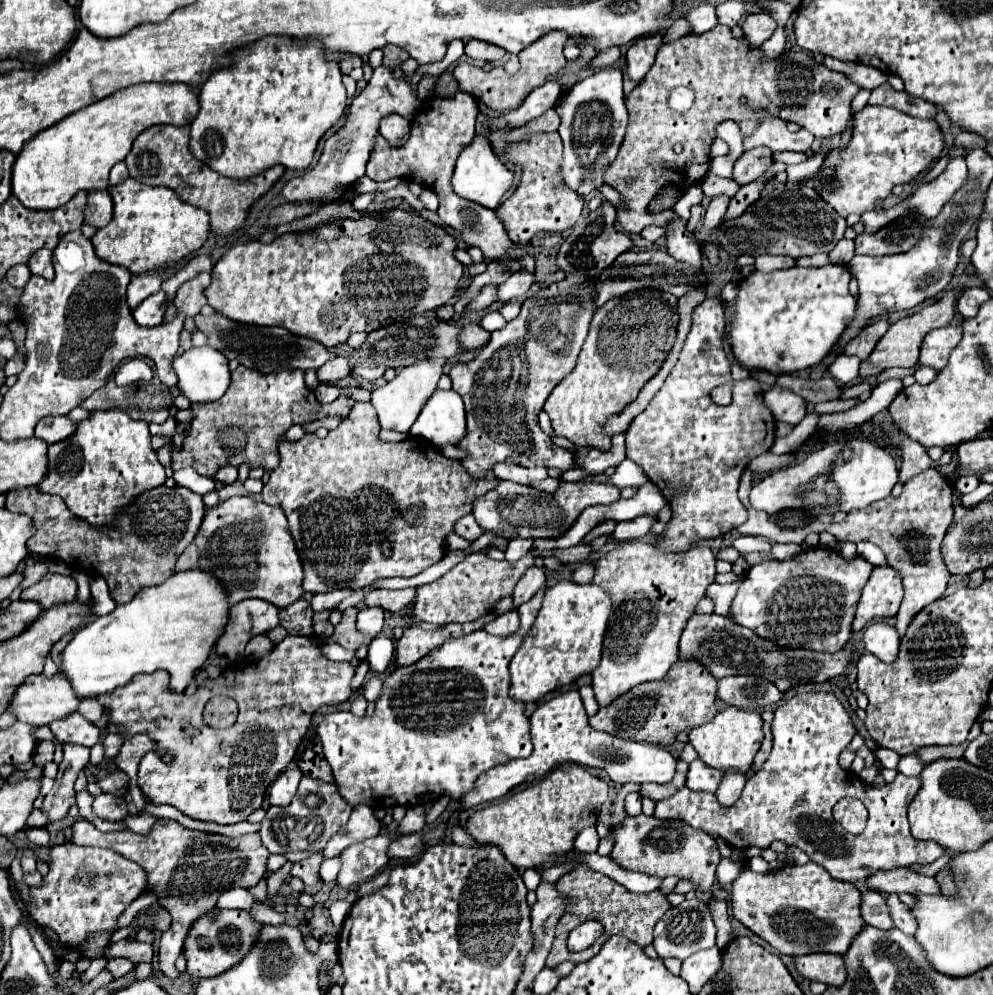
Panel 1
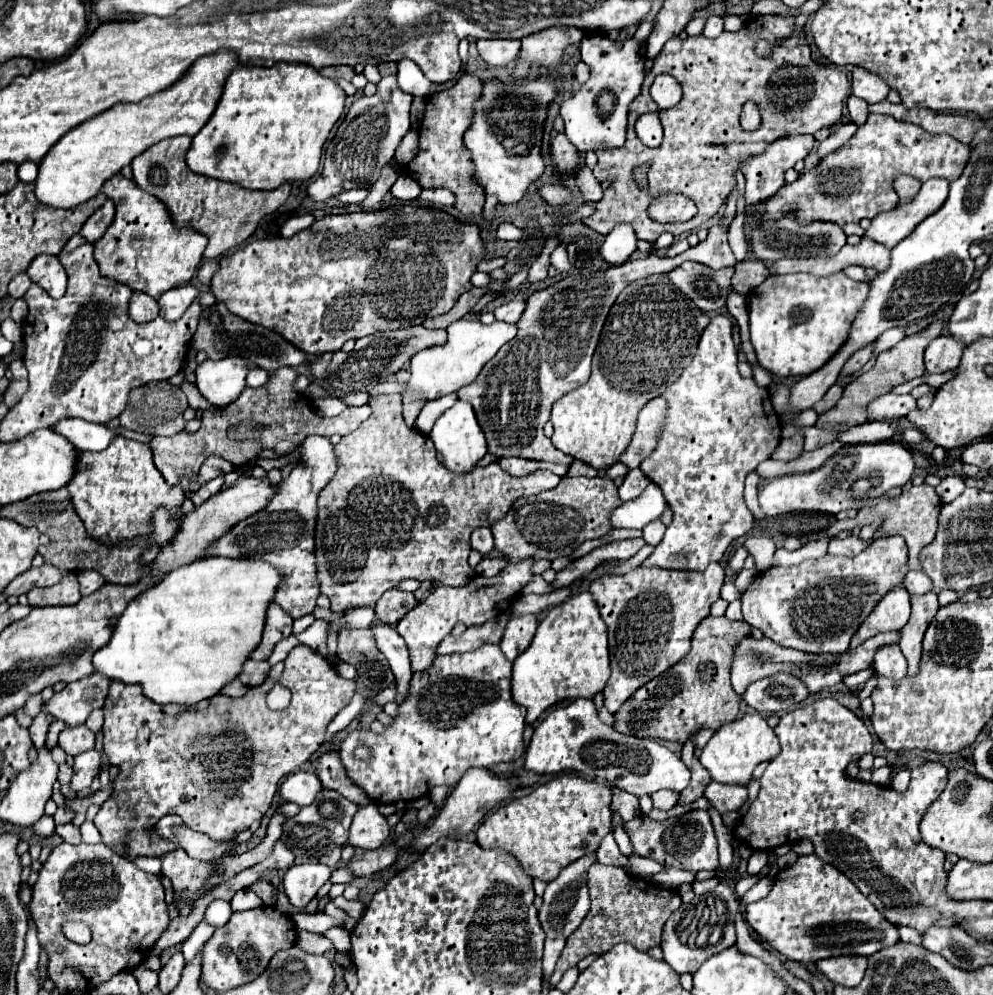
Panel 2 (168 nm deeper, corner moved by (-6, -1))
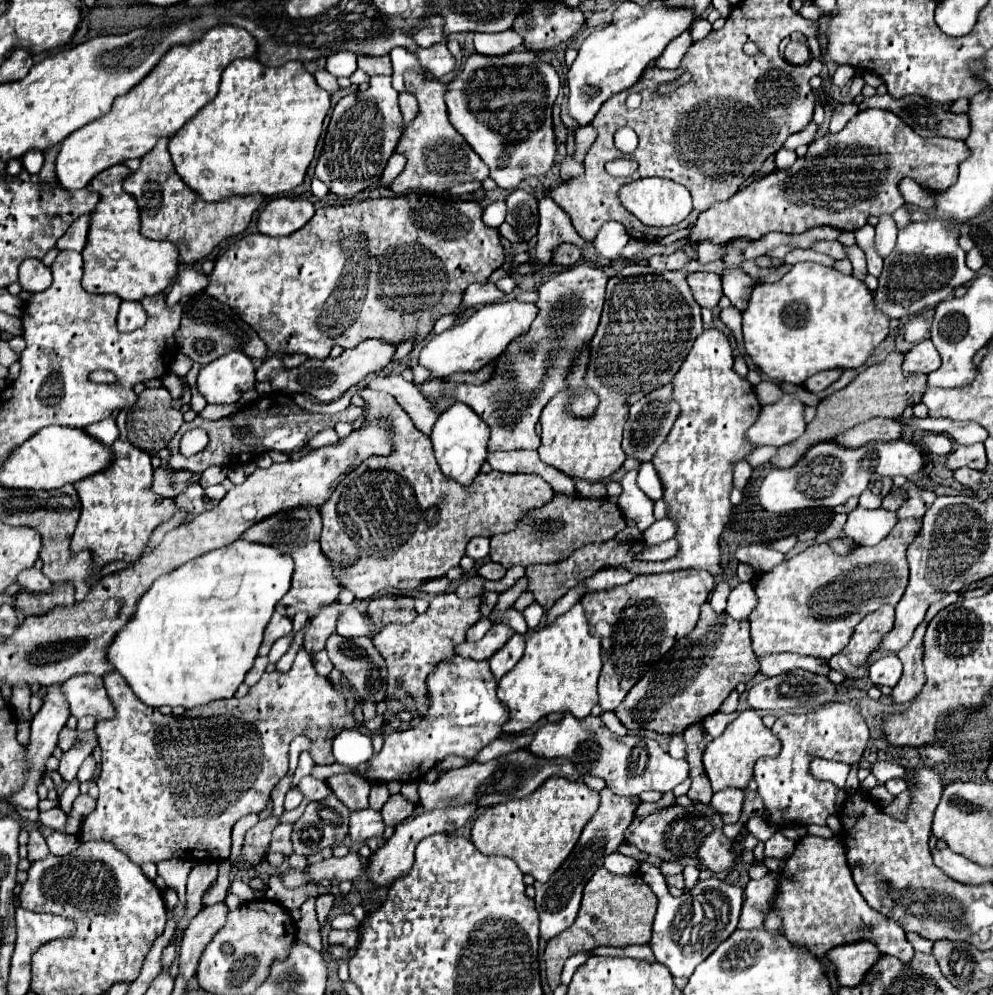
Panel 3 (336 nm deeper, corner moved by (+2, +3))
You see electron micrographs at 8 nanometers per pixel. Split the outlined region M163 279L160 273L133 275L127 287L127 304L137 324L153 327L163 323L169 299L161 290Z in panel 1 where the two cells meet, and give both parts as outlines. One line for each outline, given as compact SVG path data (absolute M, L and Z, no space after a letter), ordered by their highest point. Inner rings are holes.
M160 273L133 275L127 287L127 304L131 311L142 305L148 297L161 290L163 279Z
M163 290L148 297L142 305L132 311L132 316L137 324L143 327L153 327L163 323L165 312L168 308L168 296Z

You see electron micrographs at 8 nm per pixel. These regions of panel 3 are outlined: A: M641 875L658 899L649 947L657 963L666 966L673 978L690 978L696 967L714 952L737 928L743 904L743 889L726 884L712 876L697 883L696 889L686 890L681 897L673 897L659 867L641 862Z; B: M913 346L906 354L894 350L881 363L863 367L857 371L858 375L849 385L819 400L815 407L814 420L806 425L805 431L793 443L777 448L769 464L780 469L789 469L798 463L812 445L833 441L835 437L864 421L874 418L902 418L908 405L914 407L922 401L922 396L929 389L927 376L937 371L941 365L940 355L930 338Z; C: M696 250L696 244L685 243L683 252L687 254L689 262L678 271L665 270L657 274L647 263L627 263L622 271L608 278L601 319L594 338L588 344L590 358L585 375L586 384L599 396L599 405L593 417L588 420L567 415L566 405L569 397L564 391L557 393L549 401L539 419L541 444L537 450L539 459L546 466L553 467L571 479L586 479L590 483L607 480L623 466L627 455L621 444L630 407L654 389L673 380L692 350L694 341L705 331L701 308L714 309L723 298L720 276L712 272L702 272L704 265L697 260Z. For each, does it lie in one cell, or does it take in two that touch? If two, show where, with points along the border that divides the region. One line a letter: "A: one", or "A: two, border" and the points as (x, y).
A: one
B: two, border (904, 353), (901, 371), (906, 376), (914, 373), (923, 373), (926, 376)
C: two, border (701, 272), (691, 271), (686, 276), (690, 293), (700, 308)

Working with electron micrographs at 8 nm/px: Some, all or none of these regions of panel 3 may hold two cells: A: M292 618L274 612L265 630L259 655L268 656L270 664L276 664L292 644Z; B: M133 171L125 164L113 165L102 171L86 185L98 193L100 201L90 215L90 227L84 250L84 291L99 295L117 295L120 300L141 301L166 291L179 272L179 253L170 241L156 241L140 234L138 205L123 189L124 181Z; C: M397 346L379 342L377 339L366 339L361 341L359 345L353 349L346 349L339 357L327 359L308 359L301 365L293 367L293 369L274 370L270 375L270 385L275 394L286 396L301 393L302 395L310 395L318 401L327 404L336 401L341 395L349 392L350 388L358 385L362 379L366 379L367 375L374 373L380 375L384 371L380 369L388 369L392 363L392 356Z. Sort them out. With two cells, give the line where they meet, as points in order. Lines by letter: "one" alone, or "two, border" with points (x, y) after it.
A: two, border (290, 634), (286, 634), (278, 639), (269, 648), (268, 655)
B: one
C: one

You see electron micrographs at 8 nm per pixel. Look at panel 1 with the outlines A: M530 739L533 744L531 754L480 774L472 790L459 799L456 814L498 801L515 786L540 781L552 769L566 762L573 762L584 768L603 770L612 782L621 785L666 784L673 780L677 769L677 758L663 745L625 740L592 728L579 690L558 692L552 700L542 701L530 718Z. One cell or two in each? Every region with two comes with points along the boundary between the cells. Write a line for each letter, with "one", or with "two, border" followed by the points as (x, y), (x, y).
A: one

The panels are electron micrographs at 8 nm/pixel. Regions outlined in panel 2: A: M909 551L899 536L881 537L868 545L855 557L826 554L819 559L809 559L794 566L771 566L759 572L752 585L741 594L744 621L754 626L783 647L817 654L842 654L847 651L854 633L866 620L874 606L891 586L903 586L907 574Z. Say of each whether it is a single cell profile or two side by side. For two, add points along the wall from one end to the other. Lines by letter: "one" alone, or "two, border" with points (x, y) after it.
A: one

